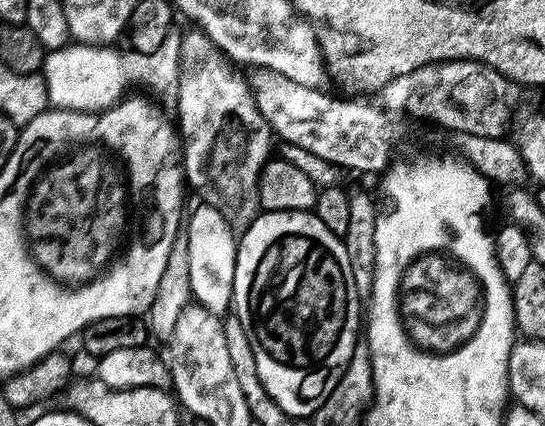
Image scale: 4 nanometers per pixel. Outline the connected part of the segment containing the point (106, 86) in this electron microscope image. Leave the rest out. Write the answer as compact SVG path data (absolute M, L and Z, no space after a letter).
M173 28L167 33L161 47L150 53L140 53L131 48L122 52L114 46L92 46L77 42L70 42L58 50L47 51L42 77L47 84L49 103L55 109L100 113L123 97L127 85L142 82L160 94L165 109L174 110L180 91L182 40L183 31Z

